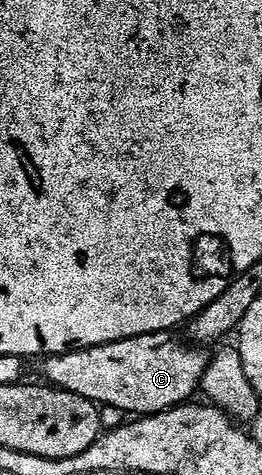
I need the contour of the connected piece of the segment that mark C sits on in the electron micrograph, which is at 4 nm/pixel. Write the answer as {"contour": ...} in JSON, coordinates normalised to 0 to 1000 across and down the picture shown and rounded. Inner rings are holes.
{"contour":[[[649,701],[523,705],[378,731],[183,747],[156,758],[160,789],[176,796],[164,800],[225,823],[290,827],[389,857],[435,857],[496,878],[626,869],[691,848],[729,846],[760,829],[794,762],[794,747],[771,741],[782,737],[767,728],[664,709]]]}

